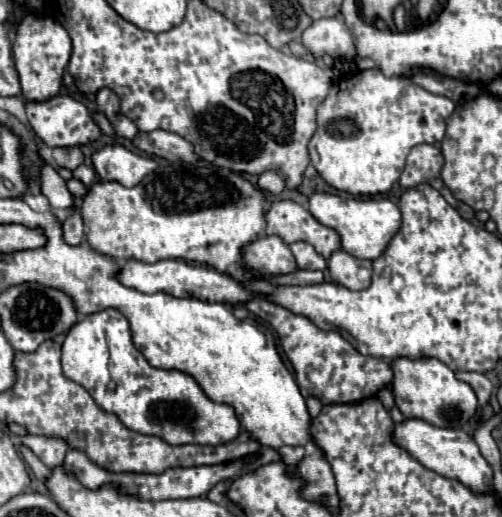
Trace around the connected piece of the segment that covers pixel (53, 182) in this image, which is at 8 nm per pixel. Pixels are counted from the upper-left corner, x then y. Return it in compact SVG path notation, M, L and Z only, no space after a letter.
M48 164L42 168L42 194L50 200L52 208L74 208L74 196L68 192L66 180Z

